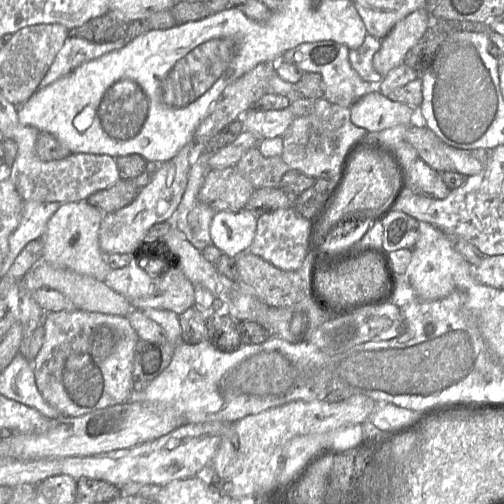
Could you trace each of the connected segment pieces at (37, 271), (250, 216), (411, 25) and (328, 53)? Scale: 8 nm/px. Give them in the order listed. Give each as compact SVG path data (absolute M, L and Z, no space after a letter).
M87 201L61 204L47 223L40 238L40 260L25 276L23 284L33 292L40 287L49 287L65 295L75 309L115 316L128 316L132 310L130 301L111 289L105 279L111 268L107 255L101 250L99 233L103 214Z
M247 208L237 212L216 212L210 226L212 243L223 254L237 257L252 244L257 229L258 214Z
M426 8L418 9L400 20L381 40L381 47L373 57L374 69L382 76L404 63L407 52L422 38L431 25Z
M333 40L307 42L284 52L282 60L303 72L319 73L324 83L324 98L331 103L350 108L371 92L371 83L363 80L354 70L349 60L349 51L345 44Z

